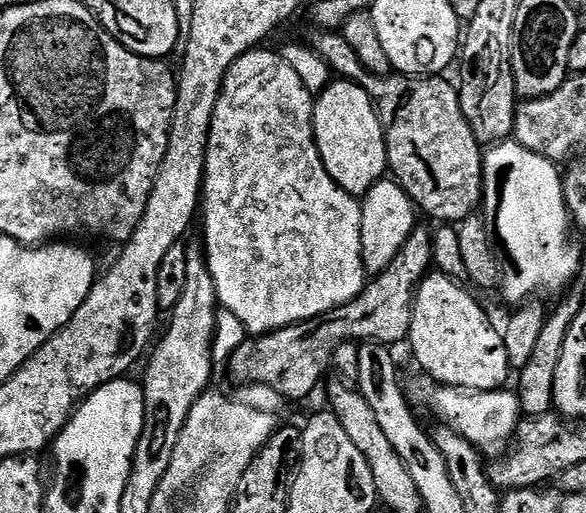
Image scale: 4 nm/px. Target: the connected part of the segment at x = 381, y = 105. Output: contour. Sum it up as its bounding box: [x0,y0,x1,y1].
[311,32,483,224]

